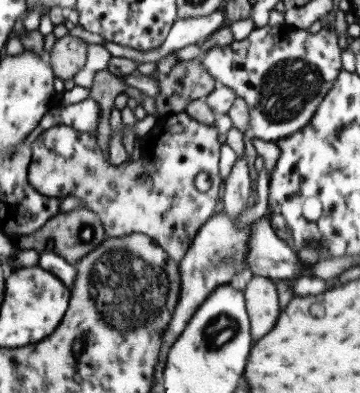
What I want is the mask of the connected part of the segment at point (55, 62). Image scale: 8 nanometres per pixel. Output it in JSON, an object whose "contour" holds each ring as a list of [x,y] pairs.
{"contour":[[[65,35],[57,38],[50,55],[46,56],[57,79],[73,79],[86,63],[90,44],[79,37]]]}

